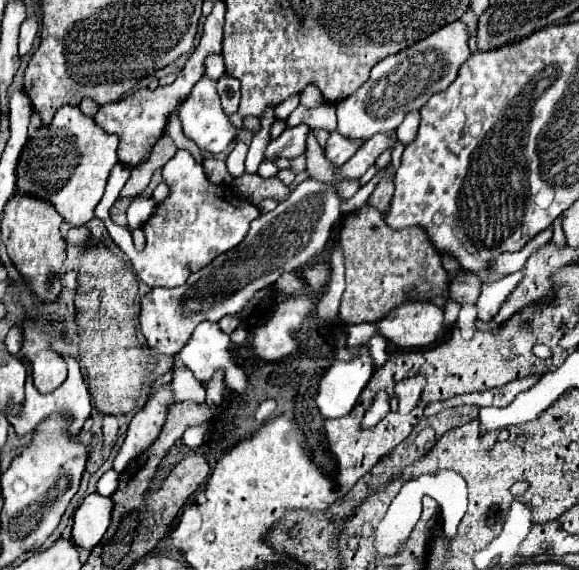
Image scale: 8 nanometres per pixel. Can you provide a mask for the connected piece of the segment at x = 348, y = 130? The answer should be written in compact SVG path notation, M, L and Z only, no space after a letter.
M461 20L437 30L425 40L405 48L405 52L383 58L369 80L351 96L337 102L337 132L347 140L369 140L375 134L397 130L405 114L419 110L429 96L445 90L457 76L459 66L471 56L467 48L469 34Z

